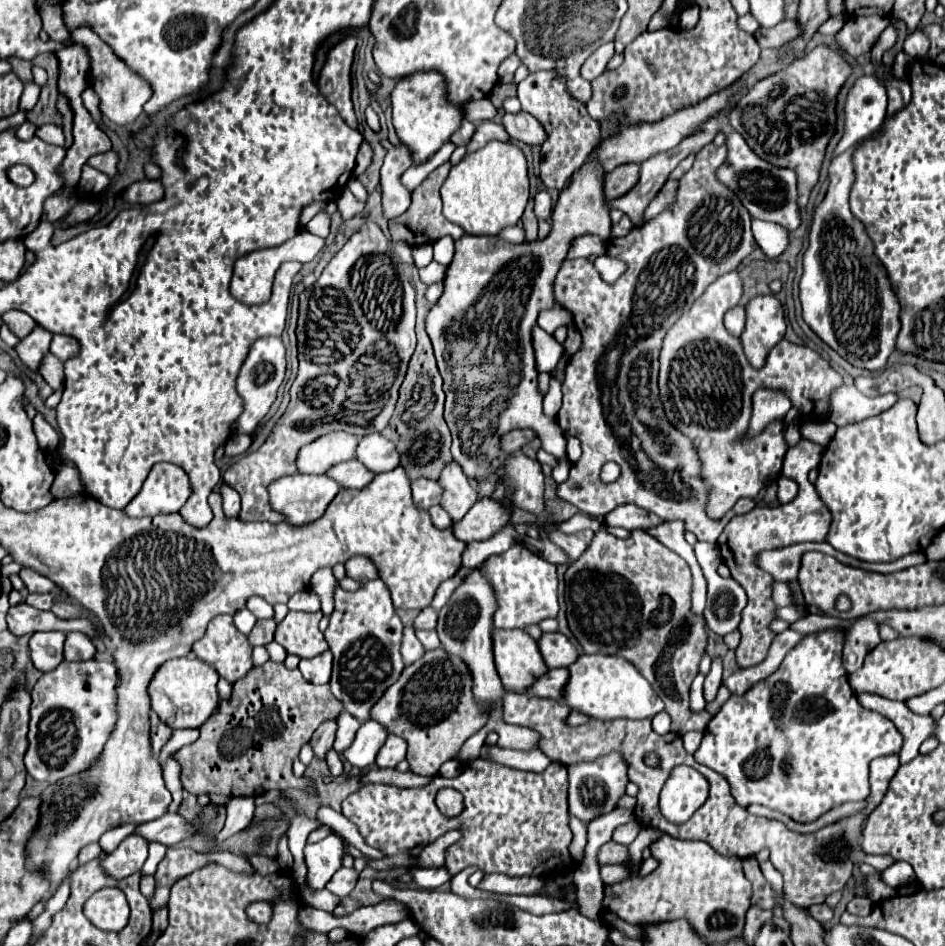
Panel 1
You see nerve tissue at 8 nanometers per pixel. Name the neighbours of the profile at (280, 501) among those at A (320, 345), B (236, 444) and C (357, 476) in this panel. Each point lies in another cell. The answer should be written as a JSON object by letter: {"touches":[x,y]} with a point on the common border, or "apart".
{"A":{"touches":[269,496]},"B":"apart","C":{"touches":[334,480]}}

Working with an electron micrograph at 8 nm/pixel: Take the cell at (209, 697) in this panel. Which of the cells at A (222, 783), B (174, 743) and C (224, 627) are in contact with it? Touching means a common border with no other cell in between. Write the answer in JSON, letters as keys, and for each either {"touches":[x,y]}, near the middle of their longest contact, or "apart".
{"A":{"touches":[211,714]},"B":{"touches":[186,728]},"C":{"touches":[208,664]}}

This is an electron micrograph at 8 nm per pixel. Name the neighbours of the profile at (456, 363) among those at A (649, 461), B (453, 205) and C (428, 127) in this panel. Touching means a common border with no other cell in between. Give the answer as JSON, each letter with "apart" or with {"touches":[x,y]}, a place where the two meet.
{"A":{"touches":[554,283]},"B":{"touches":[480,235]},"C":"apart"}

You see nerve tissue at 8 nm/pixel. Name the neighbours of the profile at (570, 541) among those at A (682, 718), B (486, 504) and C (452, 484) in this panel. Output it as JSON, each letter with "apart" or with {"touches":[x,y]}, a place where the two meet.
{"A":{"touches":[586,549]},"B":"apart","C":"apart"}

